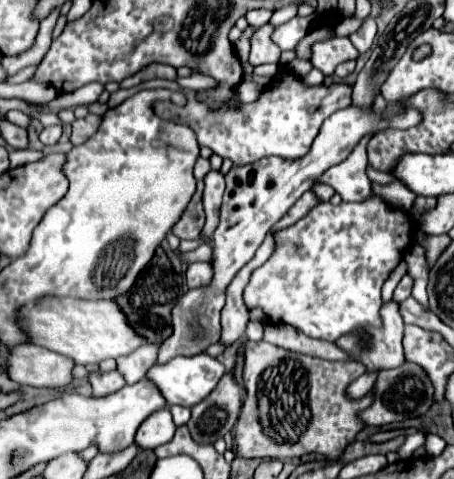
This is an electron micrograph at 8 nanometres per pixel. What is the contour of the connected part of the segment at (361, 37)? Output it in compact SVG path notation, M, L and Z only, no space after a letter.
M368 17L364 21L364 25L356 33L350 35L350 41L358 49L358 53L366 53L370 49L370 45L372 45L374 37L376 37L376 21Z

